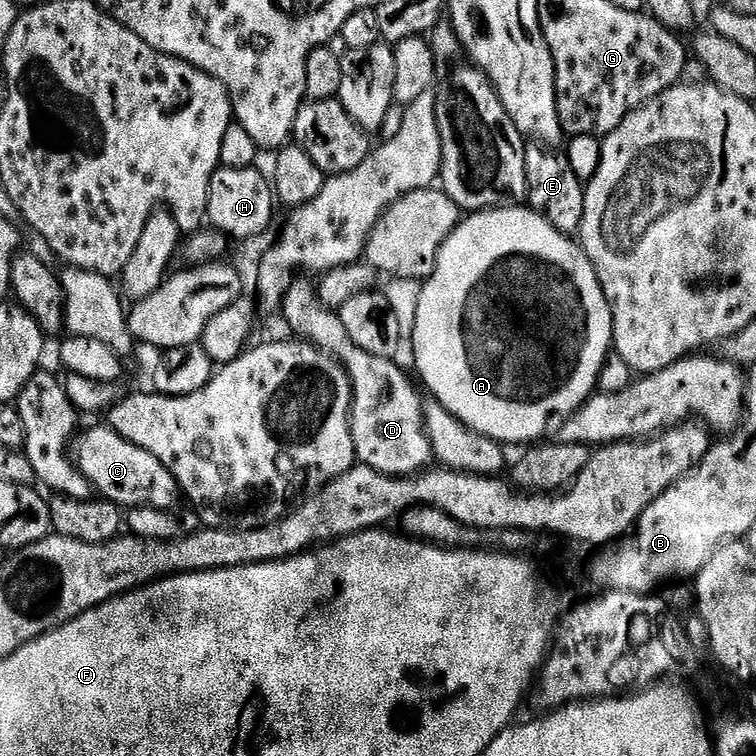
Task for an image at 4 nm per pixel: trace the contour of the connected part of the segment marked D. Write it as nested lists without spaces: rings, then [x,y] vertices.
[[[293,279],[284,299],[282,317],[292,331],[289,333],[336,357],[348,371],[352,380],[350,423],[357,461],[387,476],[414,476],[417,472],[425,471],[433,463],[434,457],[428,436],[424,433],[426,400],[420,397],[421,389],[417,381],[412,381],[396,365],[395,359],[378,358],[356,347],[350,334],[346,334],[346,326],[342,326],[339,315],[321,302],[317,285],[308,280],[311,279]]]

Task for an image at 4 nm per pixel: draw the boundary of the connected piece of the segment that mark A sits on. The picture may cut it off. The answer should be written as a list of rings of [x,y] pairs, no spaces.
[[[501,206],[491,210],[485,210],[483,212],[474,212],[465,215],[461,219],[460,223],[457,224],[456,228],[446,238],[446,242],[441,246],[440,253],[436,259],[436,268],[432,272],[432,275],[427,280],[423,281],[422,287],[424,288],[420,292],[420,297],[416,300],[416,325],[412,328],[412,352],[416,355],[416,368],[420,371],[419,379],[424,379],[423,387],[429,388],[432,391],[431,395],[440,403],[442,406],[446,406],[446,410],[450,410],[450,414],[454,414],[459,418],[466,426],[470,426],[478,434],[488,436],[492,440],[503,442],[505,445],[509,444],[524,444],[527,445],[529,442],[536,442],[541,439],[540,436],[548,428],[548,423],[551,422],[555,416],[559,418],[567,418],[572,413],[579,410],[579,408],[586,403],[589,396],[593,395],[597,391],[598,382],[600,378],[600,372],[603,370],[604,364],[607,362],[609,353],[613,351],[614,345],[612,343],[612,311],[608,305],[608,300],[604,296],[602,286],[598,282],[596,277],[596,271],[594,266],[590,262],[590,258],[585,254],[584,249],[580,247],[579,243],[571,235],[560,232],[554,226],[550,226],[550,222],[546,222],[539,214],[533,212],[531,207],[528,206]]]

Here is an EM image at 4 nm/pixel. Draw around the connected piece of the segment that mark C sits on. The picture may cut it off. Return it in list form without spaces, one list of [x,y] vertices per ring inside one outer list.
[[[101,426],[89,432],[81,431],[74,444],[74,459],[80,473],[91,482],[93,489],[111,504],[119,504],[121,509],[131,510],[141,506],[153,508],[175,508],[182,493],[178,482],[154,458],[154,454],[146,454],[138,446],[126,442],[113,428]]]

